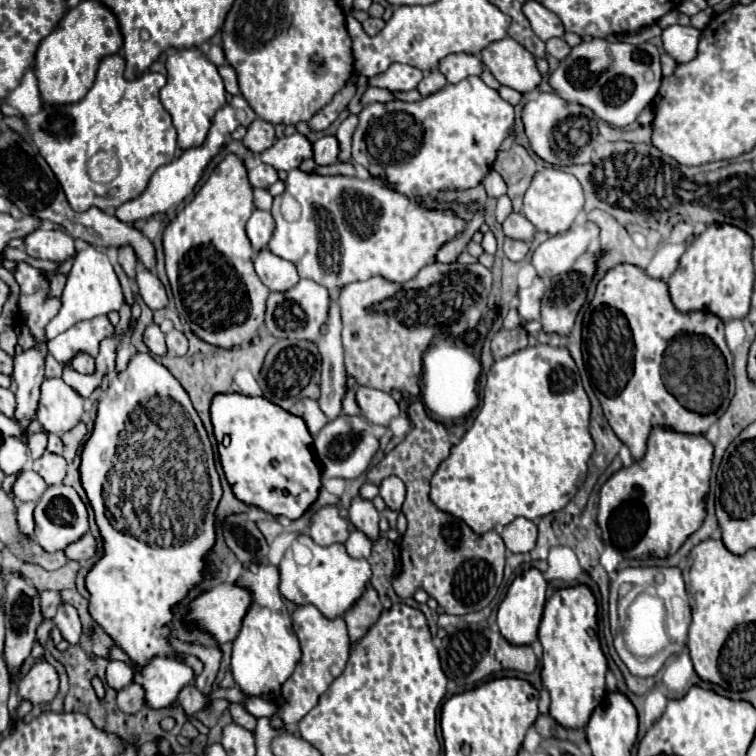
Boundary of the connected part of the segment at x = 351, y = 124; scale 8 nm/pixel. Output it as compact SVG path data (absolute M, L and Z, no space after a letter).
M350 114L336 132L336 138L340 142L340 160L348 160L350 158L350 140L352 140L352 132L358 126L358 116Z

